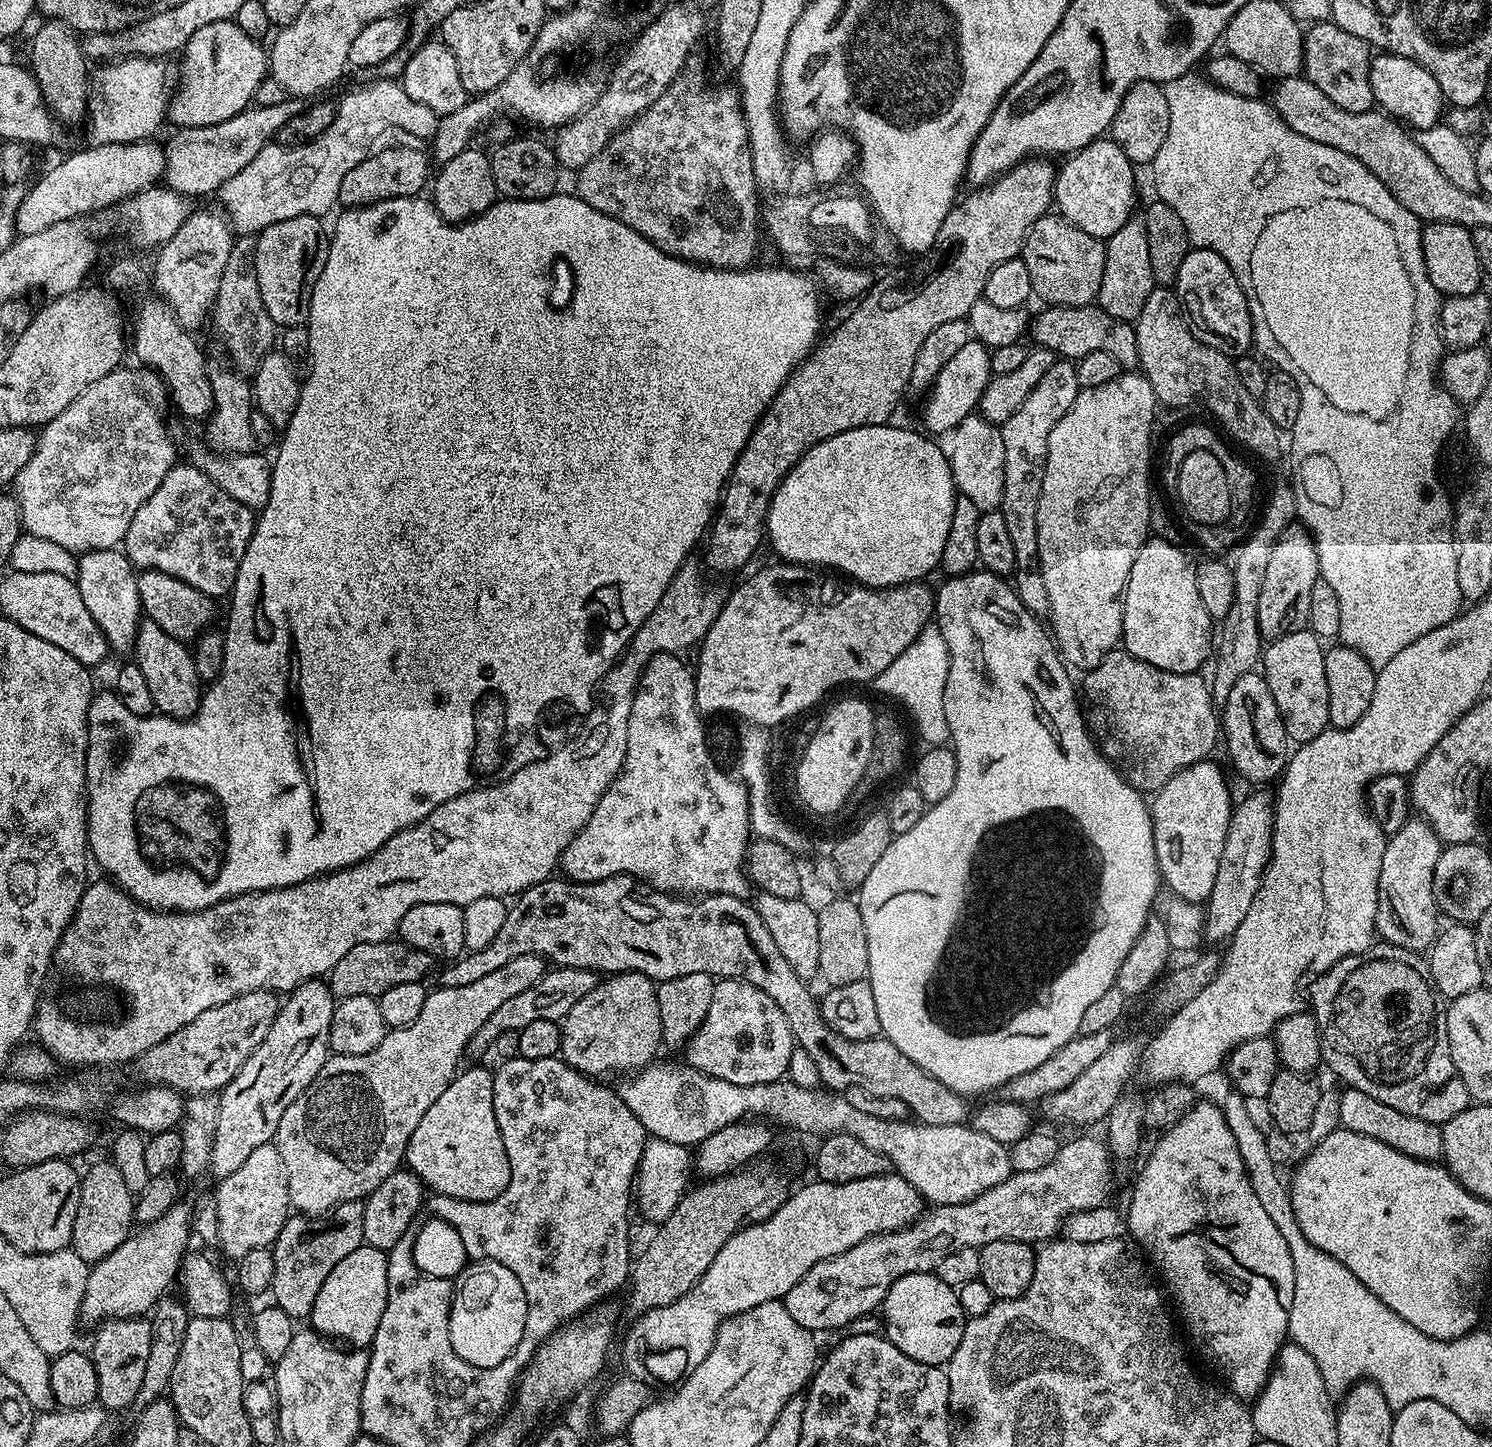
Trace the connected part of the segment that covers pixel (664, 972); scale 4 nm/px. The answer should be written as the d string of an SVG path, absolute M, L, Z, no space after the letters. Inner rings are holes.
M611 876L589 884L577 884L567 878L556 879L543 880L519 893L514 900L516 905L513 903L509 907L506 922L502 922L502 930L498 930L497 936L490 941L490 946L477 952L465 951L459 958L453 959L449 963L452 965L444 973L443 971L439 973L439 976L441 975L439 987L471 986L473 982L486 978L486 974L506 966L506 962L522 958L522 954L541 956L545 962L557 968L581 968L597 974L641 972L653 982L682 978L682 974L706 974L722 980L746 982L770 994L778 1010L786 1014L793 1041L799 1048L806 1050L810 1058L814 1058L821 1085L825 1089L861 1088L872 1096L881 1096L884 1100L897 1100L898 1103L905 1104L913 1112L911 1115L921 1124L950 1126L965 1123L969 1119L969 1101L954 1090L942 1086L942 1082L926 1074L922 1066L910 1062L910 1058L906 1058L906 1054L902 1054L898 1046L883 1038L852 1041L836 1033L823 1020L819 999L816 996L812 997L811 990L804 985L807 983L801 976L794 974L790 962L782 958L774 938L770 938L770 930L766 930L766 922L762 922L755 907L747 899L704 894L699 897L700 904L695 904L692 901L695 899L681 898L676 894L658 892L654 888L641 886L634 876Z

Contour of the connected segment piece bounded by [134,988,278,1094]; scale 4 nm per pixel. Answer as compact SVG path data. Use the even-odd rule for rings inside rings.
M259 988L253 992L247 992L241 996L230 998L230 1002L222 1002L222 1006L214 1006L206 1010L206 1014L198 1014L194 1022L174 1030L158 1046L150 1046L146 1054L142 1054L139 1060L135 1061L134 1068L140 1071L140 1076L148 1084L165 1084L167 1088L174 1088L181 1094L195 1093L219 1093L220 1089L238 1074L242 1062L250 1058L250 1054L266 1038L270 1026L274 1022L278 1011L278 996L266 988Z

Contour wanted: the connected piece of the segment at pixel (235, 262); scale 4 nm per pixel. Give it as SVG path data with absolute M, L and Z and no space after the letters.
M251 235L233 239L230 258L226 262L226 270L222 270L222 282L218 282L218 294L210 314L210 322L216 326L216 332L225 350L232 355L237 369L254 370L265 354L273 351L278 340L278 326L262 302L262 290L258 290L256 242Z

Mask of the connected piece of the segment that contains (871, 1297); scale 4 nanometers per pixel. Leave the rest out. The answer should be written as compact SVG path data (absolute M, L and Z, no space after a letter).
M1076 1134L1073 1140L1059 1145L1057 1154L1052 1162L1038 1170L1020 1173L1013 1171L998 1186L978 1194L970 1202L961 1204L941 1204L933 1207L932 1212L925 1211L919 1220L899 1228L893 1232L879 1232L877 1236L866 1238L858 1242L858 1246L850 1246L842 1254L829 1260L819 1260L798 1282L798 1286L784 1295L783 1303L786 1310L794 1317L798 1326L807 1328L813 1334L824 1332L827 1328L844 1328L851 1320L864 1316L883 1305L886 1294L898 1278L906 1274L918 1274L935 1270L938 1262L946 1258L946 1254L954 1254L954 1250L963 1248L981 1248L990 1242L999 1240L1013 1240L1035 1245L1039 1242L1048 1242L1061 1231L1062 1225L1069 1216L1076 1212L1090 1211L1109 1203L1108 1195L1112 1192L1112 1168L1114 1161L1109 1156L1107 1143L1103 1139L1095 1140L1088 1134Z

